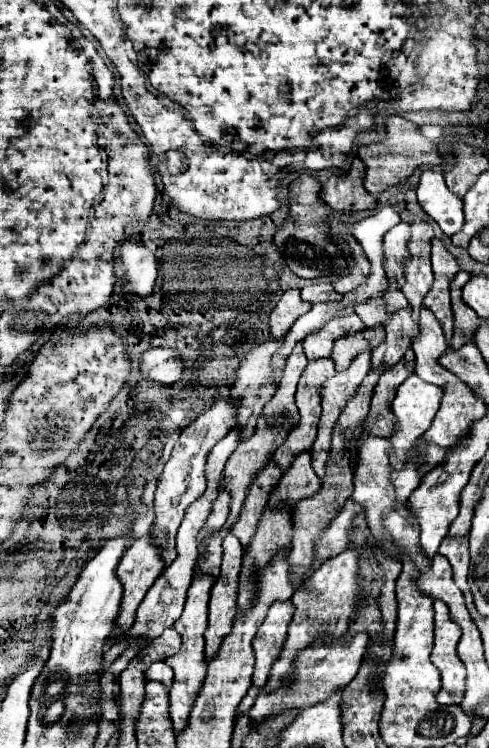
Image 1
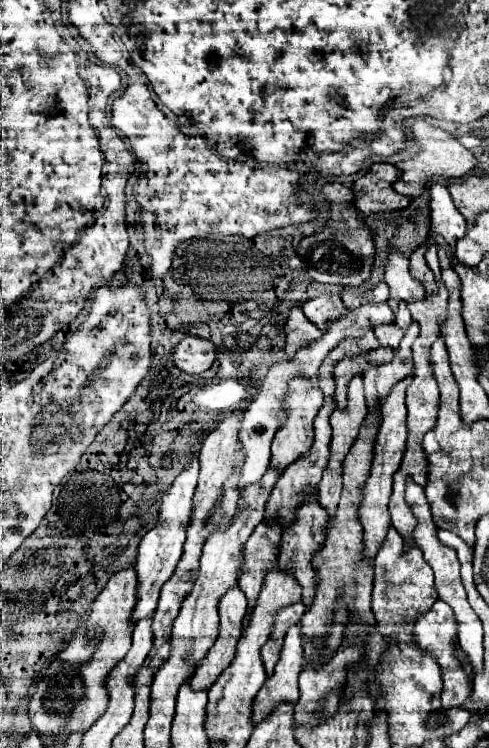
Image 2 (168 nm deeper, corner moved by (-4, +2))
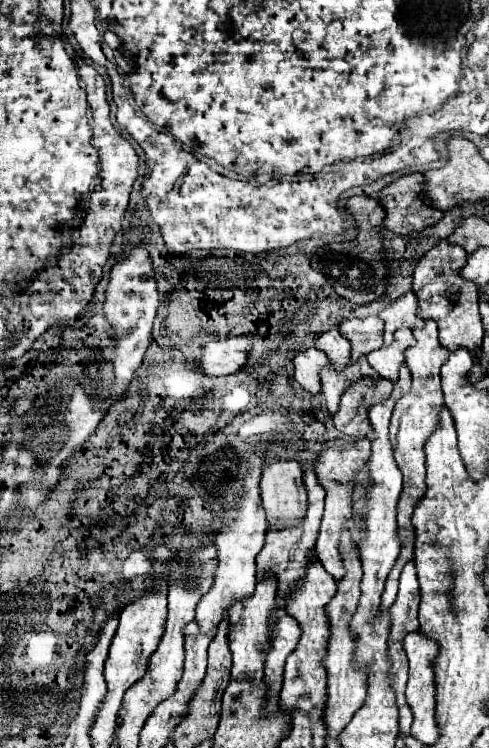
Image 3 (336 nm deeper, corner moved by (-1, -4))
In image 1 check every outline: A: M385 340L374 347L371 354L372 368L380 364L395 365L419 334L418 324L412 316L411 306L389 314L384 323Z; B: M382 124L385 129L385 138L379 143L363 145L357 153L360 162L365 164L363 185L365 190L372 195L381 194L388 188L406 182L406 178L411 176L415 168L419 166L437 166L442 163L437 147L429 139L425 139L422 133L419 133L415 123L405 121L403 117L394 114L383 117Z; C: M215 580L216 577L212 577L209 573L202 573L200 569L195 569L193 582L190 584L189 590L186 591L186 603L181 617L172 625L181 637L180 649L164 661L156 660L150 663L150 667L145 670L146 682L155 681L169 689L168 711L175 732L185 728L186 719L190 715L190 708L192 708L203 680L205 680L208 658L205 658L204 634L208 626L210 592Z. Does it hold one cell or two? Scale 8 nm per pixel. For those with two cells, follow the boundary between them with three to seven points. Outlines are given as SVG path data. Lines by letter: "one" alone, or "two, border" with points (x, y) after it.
A: one
B: one
C: two, border (163, 662), (173, 672), (173, 679), (169, 689)

